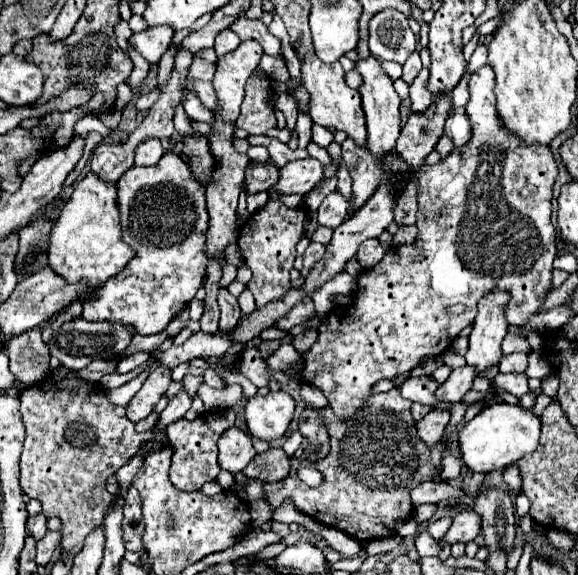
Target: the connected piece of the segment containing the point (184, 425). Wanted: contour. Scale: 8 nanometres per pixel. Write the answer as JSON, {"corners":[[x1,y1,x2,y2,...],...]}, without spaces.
{"corners":[[231,408,227,410,213,410,203,412,195,420,177,420,167,426,167,440,173,448,173,464,171,464,171,482,179,490,201,490,205,482,211,482,221,472,217,464,217,440,219,436,235,424,235,412]]}

